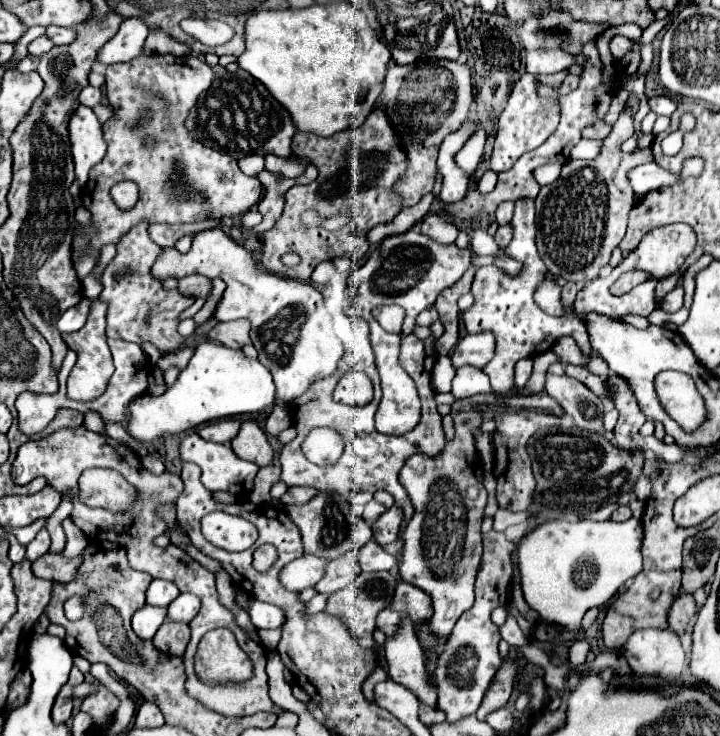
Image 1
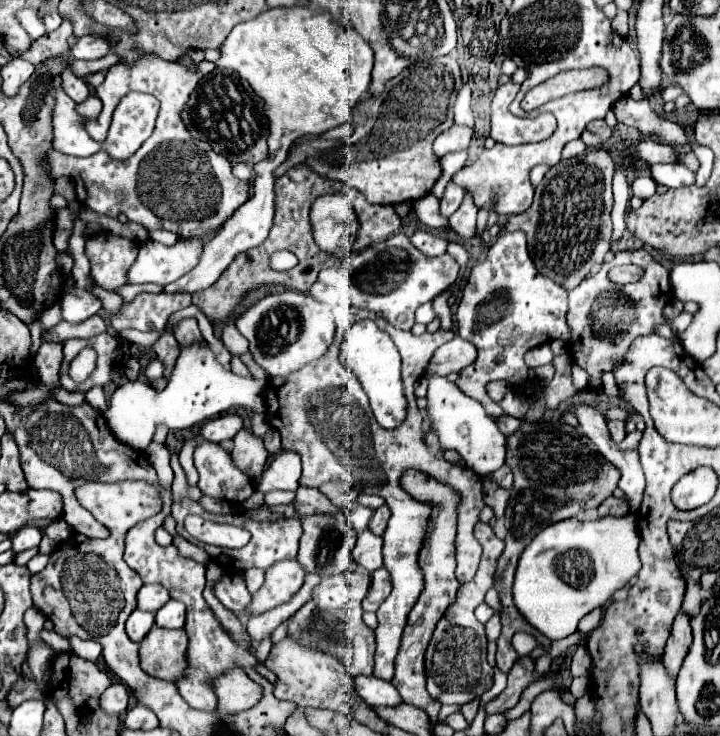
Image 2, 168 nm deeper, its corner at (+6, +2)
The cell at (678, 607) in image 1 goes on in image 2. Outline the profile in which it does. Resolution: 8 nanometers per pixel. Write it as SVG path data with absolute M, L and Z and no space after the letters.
M680 612L674 620L674 626L672 626L672 634L668 638L668 644L666 644L666 650L664 650L664 664L666 664L666 672L670 672L670 676L674 676L676 680L676 674L682 666L682 660L686 658L686 652L690 650L690 644L692 644L692 628L690 628L690 620L684 612Z

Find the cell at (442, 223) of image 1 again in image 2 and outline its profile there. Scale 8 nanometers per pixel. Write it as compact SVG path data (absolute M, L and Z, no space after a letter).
M416 232L416 234L410 238L410 242L412 242L422 254L426 254L426 256L440 256L440 254L446 252L446 246L448 246L448 242L446 242L444 238L434 238L434 236L428 234L428 232Z

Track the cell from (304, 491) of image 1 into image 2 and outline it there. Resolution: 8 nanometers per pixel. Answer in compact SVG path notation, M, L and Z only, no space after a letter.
M298 486L294 504L300 516L312 516L312 514L322 514L322 512L330 512L334 516L340 514L340 510L334 504L330 504L330 500L322 492L314 488L306 488L306 486Z

